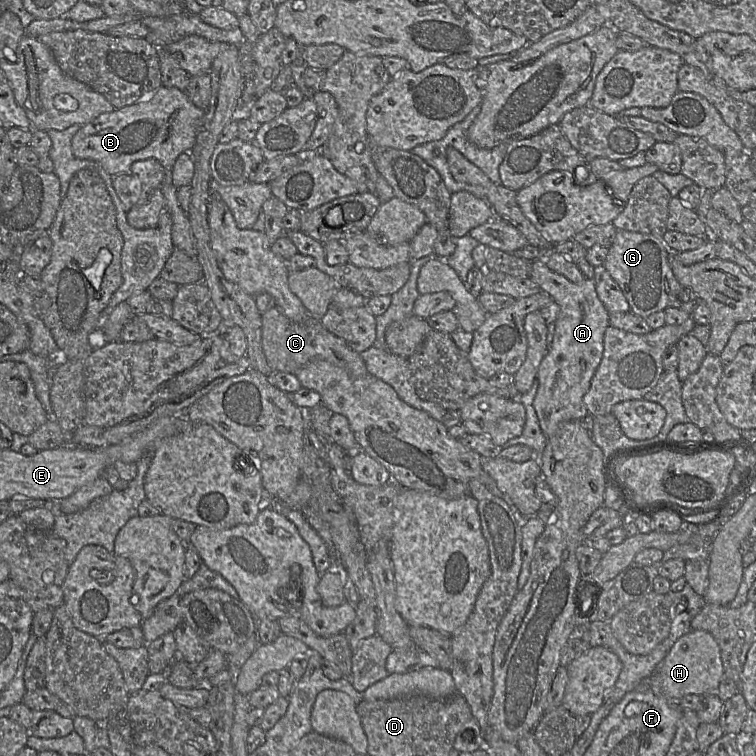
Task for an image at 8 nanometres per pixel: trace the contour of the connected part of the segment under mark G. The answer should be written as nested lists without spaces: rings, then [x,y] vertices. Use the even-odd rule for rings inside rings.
[[[617,230],[603,266],[625,296],[631,313],[646,318],[667,307],[680,308],[683,288],[676,280],[669,263],[670,247],[660,236]]]

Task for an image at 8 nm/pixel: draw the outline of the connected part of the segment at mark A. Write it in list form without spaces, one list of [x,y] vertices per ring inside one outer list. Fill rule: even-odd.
[[[542,260],[532,261],[529,277],[540,289],[550,295],[559,306],[559,314],[554,323],[554,335],[550,348],[542,359],[538,371],[538,389],[533,400],[539,426],[549,439],[559,425],[566,421],[582,420],[589,415],[583,402],[583,397],[590,388],[591,380],[597,370],[603,355],[603,340],[609,324],[609,313],[599,299],[593,279],[585,279],[582,283],[572,283],[564,276],[552,271]]]

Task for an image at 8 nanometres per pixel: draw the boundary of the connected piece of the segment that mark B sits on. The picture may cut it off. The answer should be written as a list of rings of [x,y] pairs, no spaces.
[[[163,85],[129,106],[103,113],[82,125],[71,142],[73,154],[77,158],[98,162],[111,176],[130,173],[135,161],[158,160],[166,169],[166,180],[160,190],[172,219],[172,243],[175,248],[193,257],[196,256],[196,247],[190,218],[178,201],[177,188],[172,184],[171,169],[180,154],[190,152],[193,148],[197,122],[204,113],[205,110],[195,106],[183,91]]]

